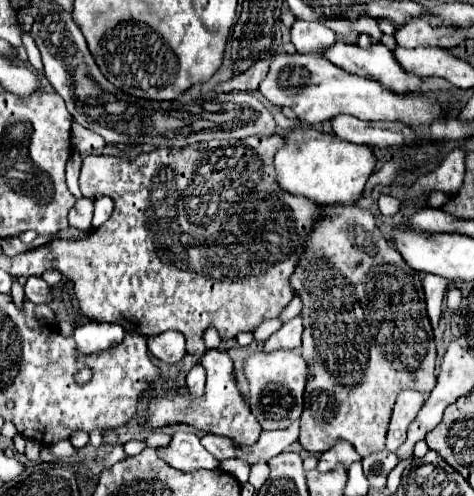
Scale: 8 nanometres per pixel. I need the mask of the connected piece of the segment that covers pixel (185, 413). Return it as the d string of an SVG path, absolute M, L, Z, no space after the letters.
M208 349L202 357L202 365L206 369L204 401L178 401L176 393L166 393L166 401L164 401L164 397L160 397L150 403L148 427L162 427L168 423L188 423L200 431L208 431L214 435L226 435L236 445L254 443L258 439L258 435L262 433L262 427L258 425L256 417L250 413L248 401L240 395L240 391L234 385L232 359L228 357L226 351Z

